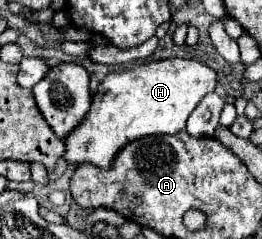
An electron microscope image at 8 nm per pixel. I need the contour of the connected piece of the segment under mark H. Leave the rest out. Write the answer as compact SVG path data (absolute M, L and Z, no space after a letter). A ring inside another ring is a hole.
M165 59L165 61L151 61L145 65L137 65L123 73L109 73L97 87L91 107L83 121L65 135L65 161L69 165L91 163L101 169L109 169L115 155L131 141L147 137L147 135L173 135L185 127L187 117L197 107L197 103L207 95L213 93L217 85L217 73L201 61L193 59Z

